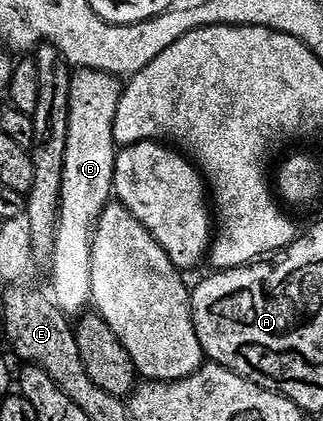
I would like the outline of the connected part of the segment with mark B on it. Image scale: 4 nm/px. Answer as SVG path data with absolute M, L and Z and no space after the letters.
M79 69L71 75L62 203L59 205L58 235L51 256L51 295L58 308L69 317L78 316L92 302L92 240L105 207L112 202L115 188L117 146L113 123L124 91L119 81L116 74L96 69Z

